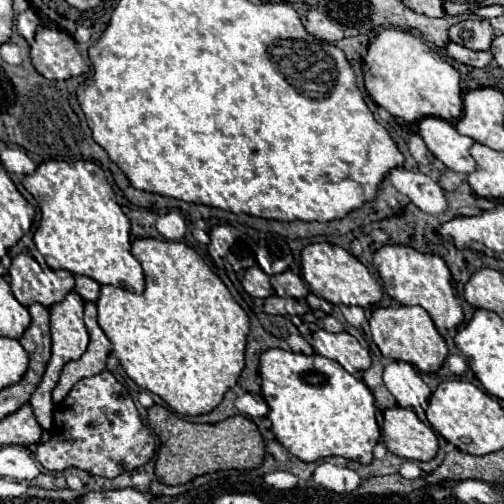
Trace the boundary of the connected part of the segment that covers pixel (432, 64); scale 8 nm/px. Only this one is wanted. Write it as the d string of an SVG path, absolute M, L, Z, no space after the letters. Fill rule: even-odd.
M384 29L378 33L364 57L362 73L364 87L370 97L390 115L408 123L430 115L446 121L456 121L462 115L460 73L412 33L400 29Z

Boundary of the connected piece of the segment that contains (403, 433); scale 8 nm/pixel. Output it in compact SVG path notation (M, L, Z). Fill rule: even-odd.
M392 407L384 411L384 445L390 453L410 461L432 461L438 451L438 437L422 423L412 409Z

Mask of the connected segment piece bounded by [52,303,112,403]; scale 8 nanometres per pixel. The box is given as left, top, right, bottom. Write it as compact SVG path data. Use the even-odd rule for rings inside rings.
M86 303L84 323L86 323L86 329L88 329L88 335L90 335L90 345L80 359L70 361L68 365L64 365L60 381L58 381L56 389L52 391L52 401L54 403L60 403L80 379L94 377L94 375L98 375L106 369L106 360L110 351L112 351L112 343L108 341L108 337L100 329L100 325L96 321L96 315L98 315L96 313L96 303Z

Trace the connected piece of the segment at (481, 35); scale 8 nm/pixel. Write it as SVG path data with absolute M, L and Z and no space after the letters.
M466 19L450 27L450 41L474 51L488 51L492 39L492 25L484 19Z

